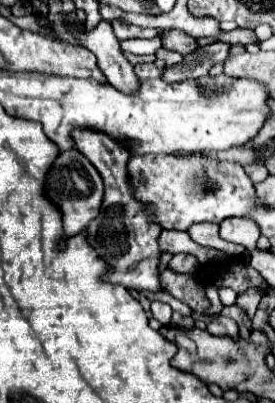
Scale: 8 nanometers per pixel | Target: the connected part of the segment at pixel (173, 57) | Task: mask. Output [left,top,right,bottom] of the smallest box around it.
[156,48,183,66]

